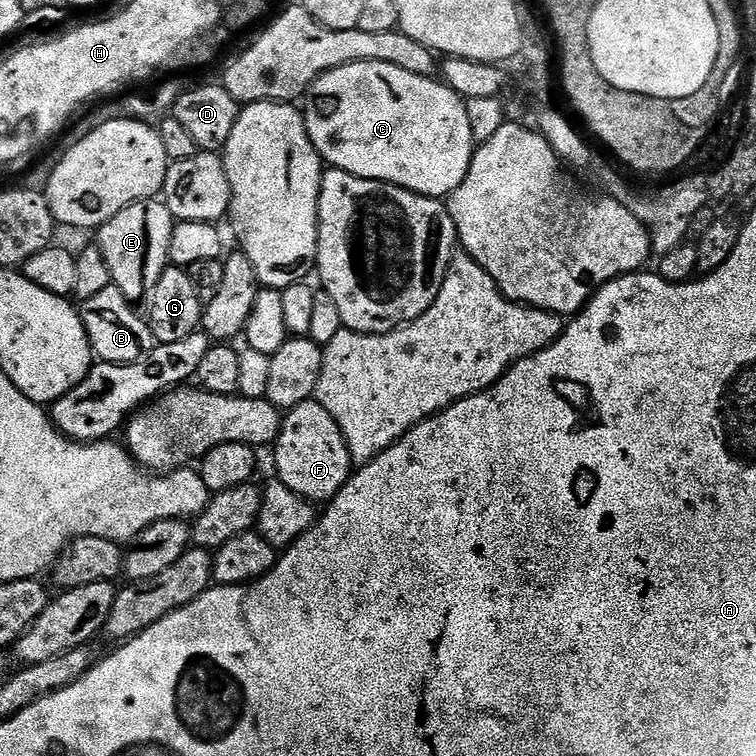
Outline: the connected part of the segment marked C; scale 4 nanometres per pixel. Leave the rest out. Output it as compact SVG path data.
M354 62L346 66L338 66L334 70L322 73L322 75L308 87L308 91L305 92L302 97L302 111L308 137L310 138L310 142L314 142L321 161L323 161L325 165L346 170L358 178L381 180L387 184L393 184L399 188L416 192L420 196L447 198L451 196L454 190L458 190L458 186L462 186L462 182L470 170L474 141L472 131L470 130L470 114L468 113L467 103L464 97L459 96L453 88L448 87L447 84L432 76L410 74L410 70L402 70L398 66L390 66L386 62Z

